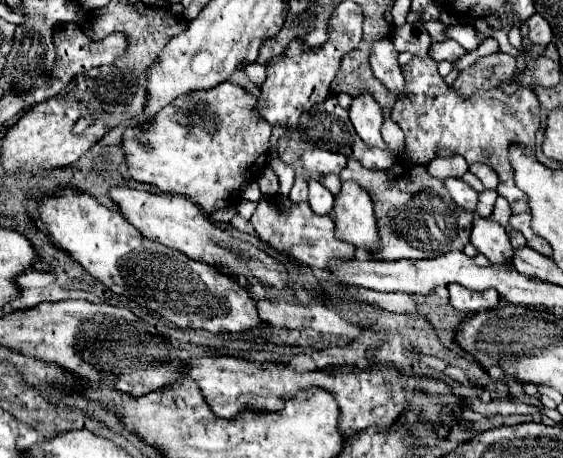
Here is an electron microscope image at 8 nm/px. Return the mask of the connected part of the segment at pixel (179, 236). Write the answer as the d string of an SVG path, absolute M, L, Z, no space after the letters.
M112 187L110 189L110 197L112 201L118 205L118 209L122 211L122 215L150 241L158 241L166 247L172 247L172 249L178 249L182 253L186 253L190 259L196 259L196 261L204 261L212 267L218 267L216 261L220 261L222 265L230 267L230 269L238 269L242 271L244 275L248 275L248 279L252 283L258 283L250 271L246 269L246 261L234 257L228 249L222 249L218 247L214 241L226 241L226 243L232 243L232 245L238 245L244 253L248 253L250 257L262 261L266 267L272 267L272 269L278 269L284 277L288 275L286 273L286 267L278 261L274 261L270 255L266 255L264 251L256 249L254 245L246 243L246 241L240 241L240 239L234 239L228 231L222 231L218 229L216 225L212 225L202 213L200 209L190 203L186 197L178 197L178 195L164 195L164 193L148 193L148 191L140 191L140 189L130 189L130 187Z

